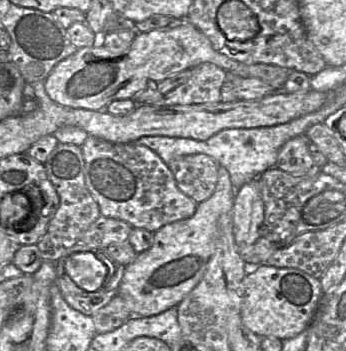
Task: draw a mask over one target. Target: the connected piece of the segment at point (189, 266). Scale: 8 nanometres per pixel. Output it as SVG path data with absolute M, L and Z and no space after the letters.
M220 165L218 180L213 194L197 204L196 212L190 218L169 223L153 235L152 246L139 254L135 260L126 265L117 295L126 303L131 316L149 317L160 314L179 303L194 289L203 277L210 257L215 251L218 237L218 219L222 214L231 213L236 190L234 189L227 169Z

